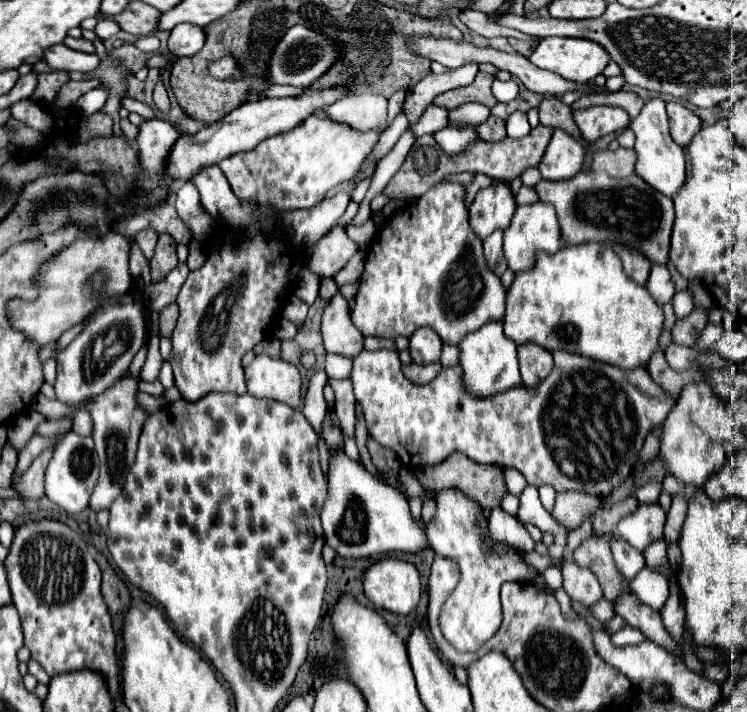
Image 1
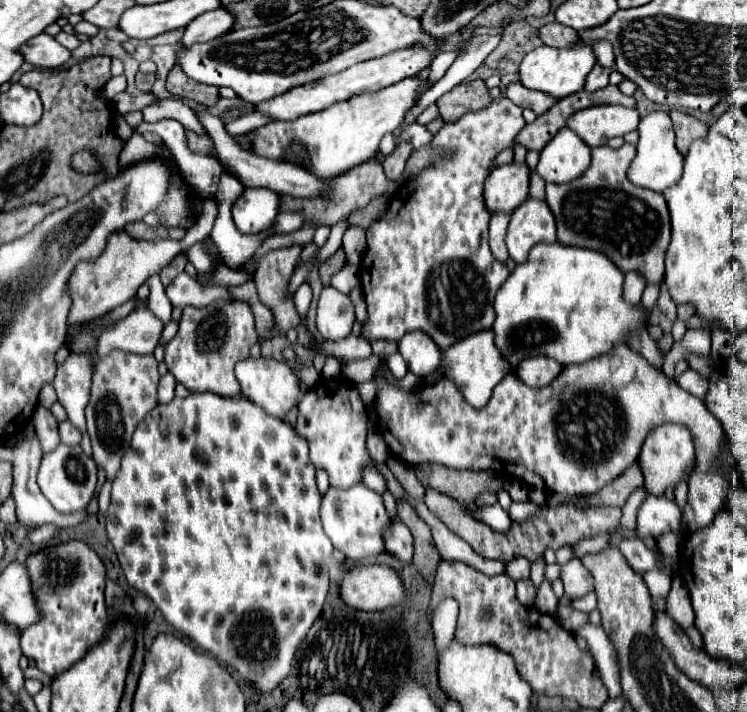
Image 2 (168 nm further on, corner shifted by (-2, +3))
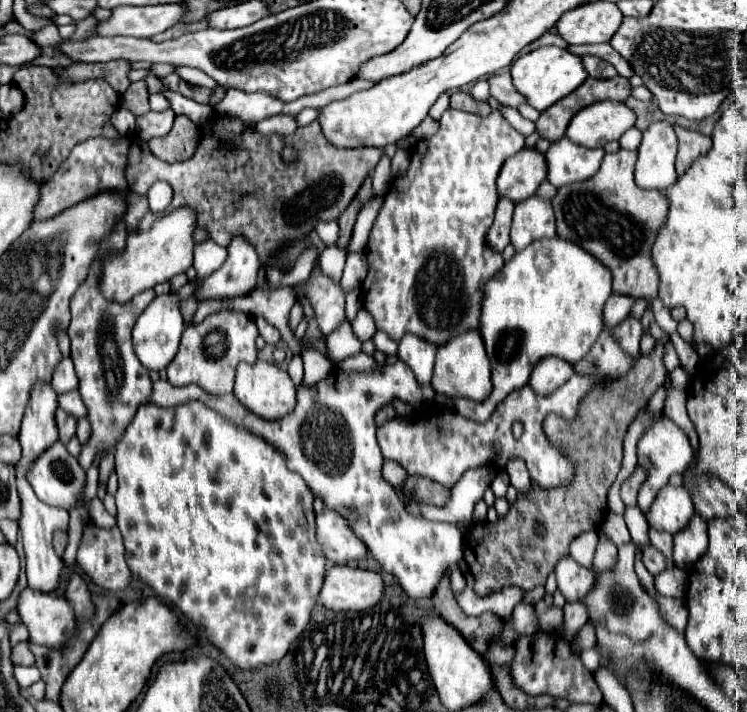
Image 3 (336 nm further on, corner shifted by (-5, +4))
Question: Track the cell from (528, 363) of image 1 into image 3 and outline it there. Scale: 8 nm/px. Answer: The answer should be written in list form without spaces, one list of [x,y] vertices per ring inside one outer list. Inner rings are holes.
[[[548,356],[548,358],[542,358],[532,374],[530,374],[530,386],[536,394],[540,396],[548,396],[550,392],[554,392],[556,388],[560,388],[570,376],[574,374],[574,368],[572,364],[568,364],[566,360],[562,358],[556,358],[556,356]]]

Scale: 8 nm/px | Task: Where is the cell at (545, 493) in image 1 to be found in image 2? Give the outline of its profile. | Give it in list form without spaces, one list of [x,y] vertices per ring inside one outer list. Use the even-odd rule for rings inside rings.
[[[525,501],[525,503],[513,503],[507,513],[509,513],[511,521],[521,523],[521,521],[527,521],[531,515],[535,515],[537,509],[539,509],[539,505],[531,503],[531,501]]]

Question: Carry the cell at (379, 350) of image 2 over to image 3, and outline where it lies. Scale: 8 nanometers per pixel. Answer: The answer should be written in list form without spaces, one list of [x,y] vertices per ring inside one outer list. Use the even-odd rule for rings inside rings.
[[[378,330],[378,332],[374,334],[372,342],[374,342],[374,344],[376,344],[376,348],[378,348],[378,350],[382,350],[384,354],[396,354],[398,344],[396,344],[396,342],[386,334],[386,332],[382,332],[382,330]]]

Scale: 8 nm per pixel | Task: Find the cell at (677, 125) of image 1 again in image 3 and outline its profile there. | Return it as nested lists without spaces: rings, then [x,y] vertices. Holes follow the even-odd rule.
[[[674,126],[674,128],[676,128],[676,136],[678,136],[676,168],[678,168],[678,174],[682,176],[682,172],[686,172],[690,168],[690,164],[694,162],[694,158],[698,158],[702,152],[710,150],[712,138],[700,134],[696,130],[682,128],[682,126]]]

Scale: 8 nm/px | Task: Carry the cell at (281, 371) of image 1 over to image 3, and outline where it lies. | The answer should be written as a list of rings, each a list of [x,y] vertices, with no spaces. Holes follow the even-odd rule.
[[[256,360],[254,364],[240,362],[236,368],[236,386],[234,386],[234,396],[250,408],[254,414],[266,418],[266,420],[278,420],[286,416],[288,412],[294,410],[296,406],[296,386],[292,378],[288,376],[286,370],[280,370],[274,364]]]

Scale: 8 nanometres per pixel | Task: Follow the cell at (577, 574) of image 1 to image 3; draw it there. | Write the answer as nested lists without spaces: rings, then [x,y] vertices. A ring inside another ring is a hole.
[[[562,558],[556,568],[556,578],[558,578],[558,590],[564,594],[568,602],[582,600],[594,586],[594,572],[590,568],[580,566],[572,558]]]

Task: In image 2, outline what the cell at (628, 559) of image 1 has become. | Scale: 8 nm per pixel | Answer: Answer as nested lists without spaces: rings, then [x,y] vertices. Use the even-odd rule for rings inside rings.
[[[641,539],[621,541],[619,549],[621,549],[623,557],[627,559],[627,563],[631,565],[631,569],[637,571],[637,573],[641,573],[641,575],[647,573],[647,571],[651,571],[651,569],[655,569],[655,567],[659,567],[655,551],[647,549]]]

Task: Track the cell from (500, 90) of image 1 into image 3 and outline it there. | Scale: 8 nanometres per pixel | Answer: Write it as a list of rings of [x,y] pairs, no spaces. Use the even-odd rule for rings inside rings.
[[[489,97],[488,103],[492,111],[485,120],[470,120],[470,112],[448,108],[440,118],[438,132],[412,146],[410,168],[402,178],[392,182],[384,198],[384,206],[370,230],[366,244],[368,276],[360,288],[362,306],[372,314],[376,328],[384,330],[396,342],[406,332],[412,332],[436,346],[442,346],[454,334],[478,330],[484,284],[494,276],[494,272],[498,272],[498,268],[504,266],[502,254],[494,252],[486,244],[486,232],[494,220],[498,202],[496,176],[504,160],[522,150],[524,136],[504,119],[501,105],[493,97]]]

